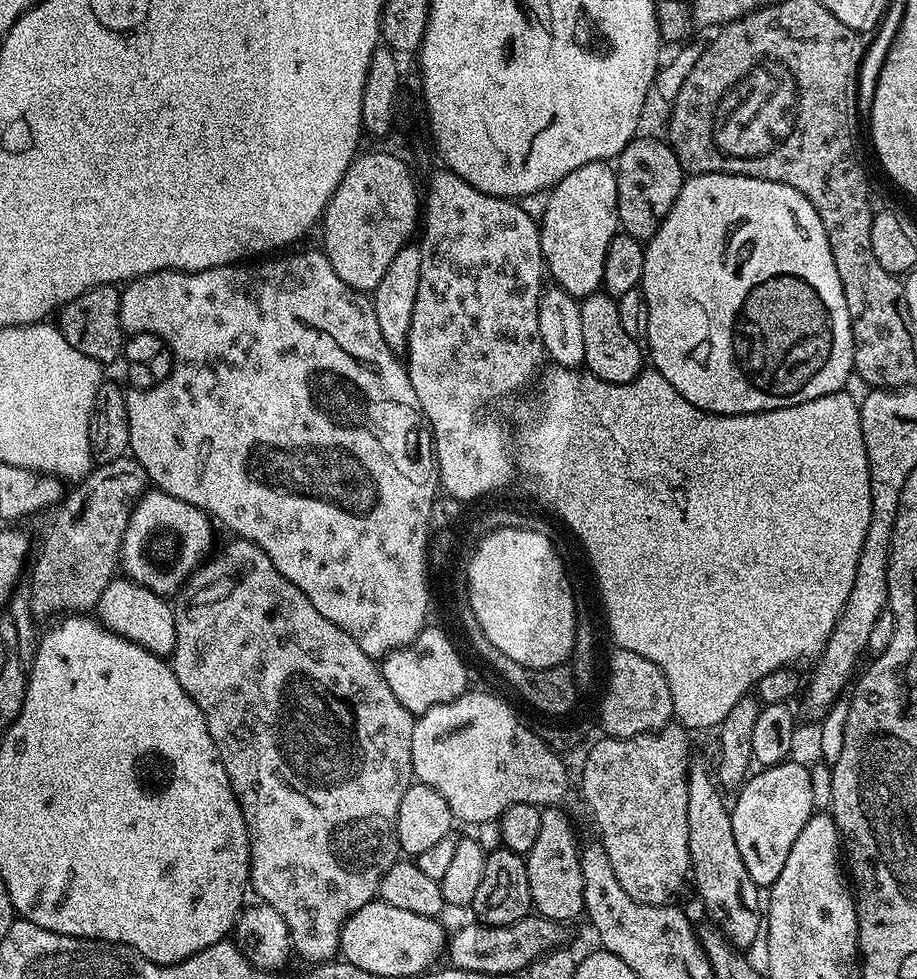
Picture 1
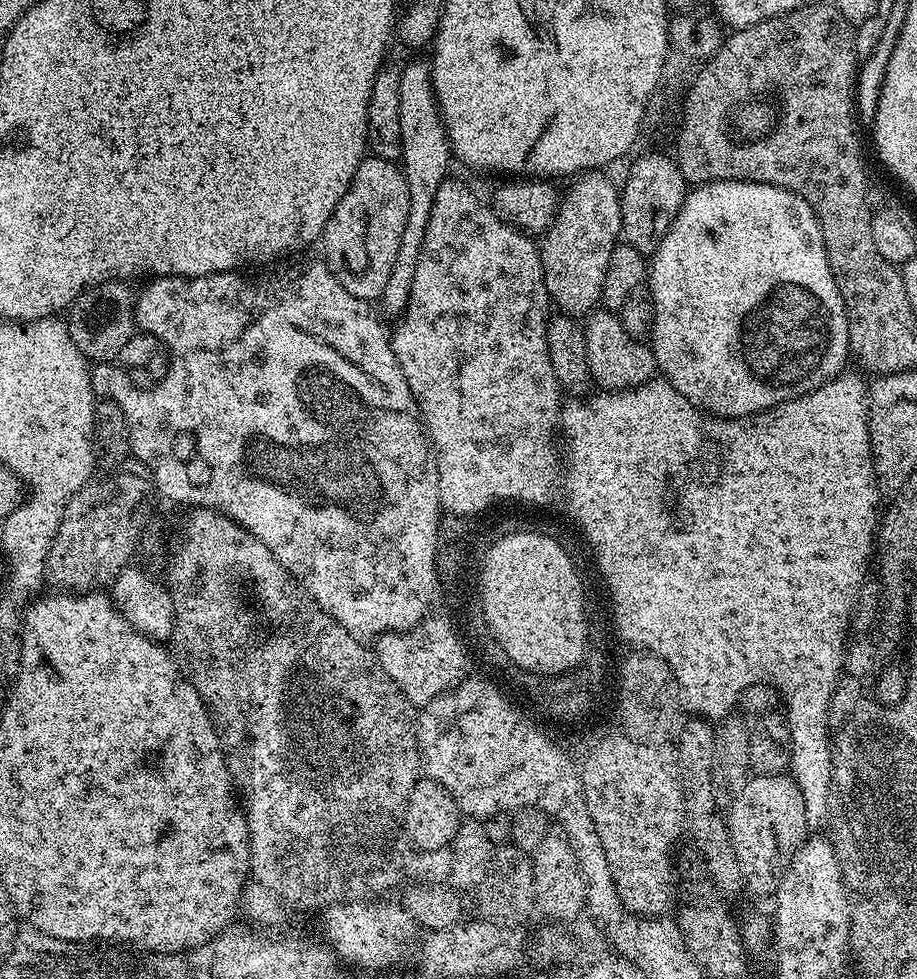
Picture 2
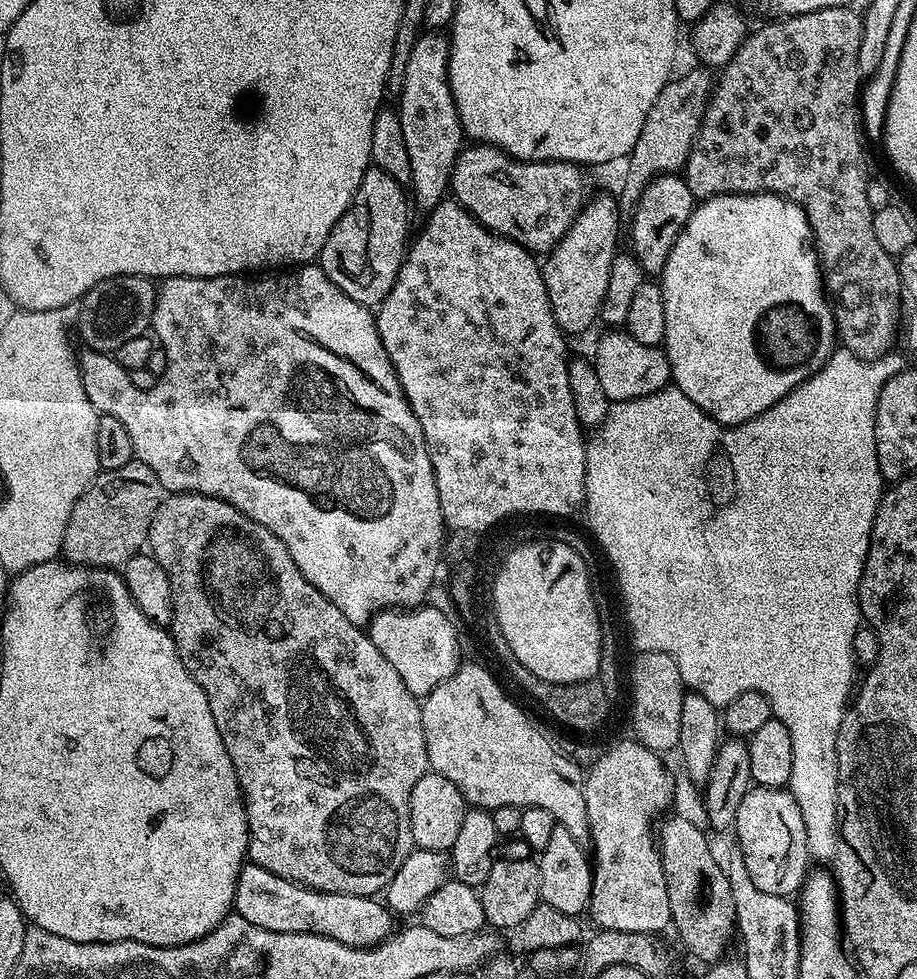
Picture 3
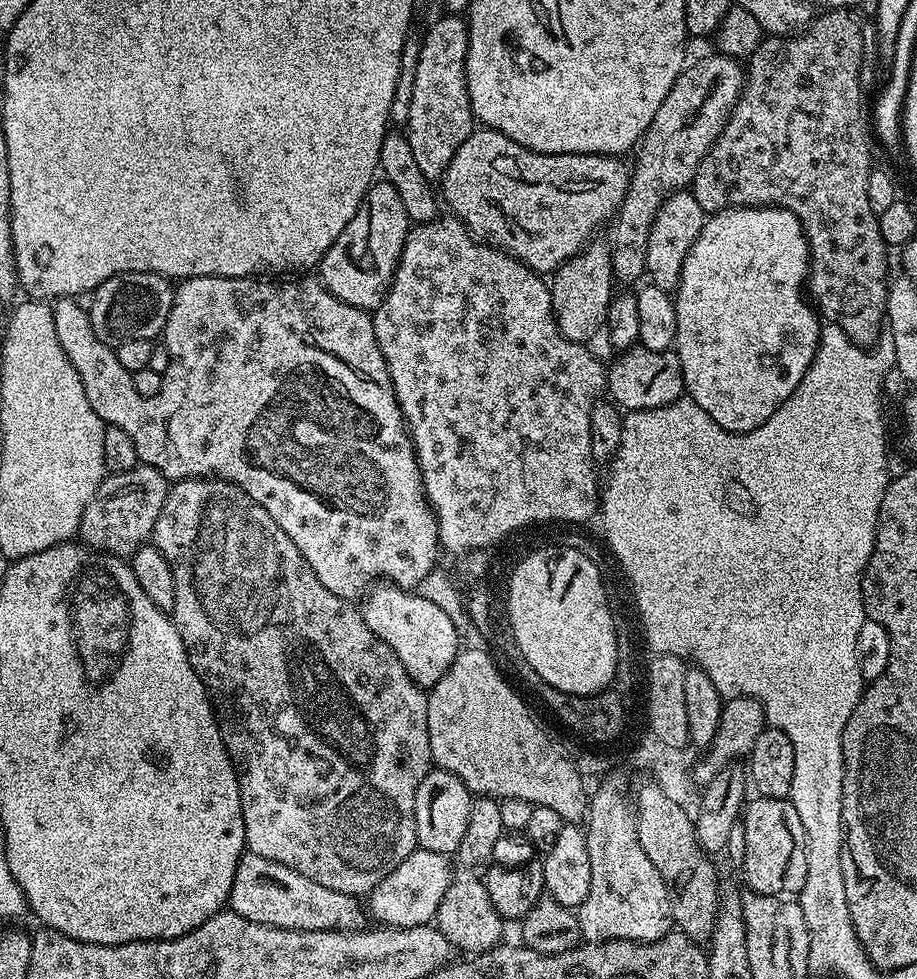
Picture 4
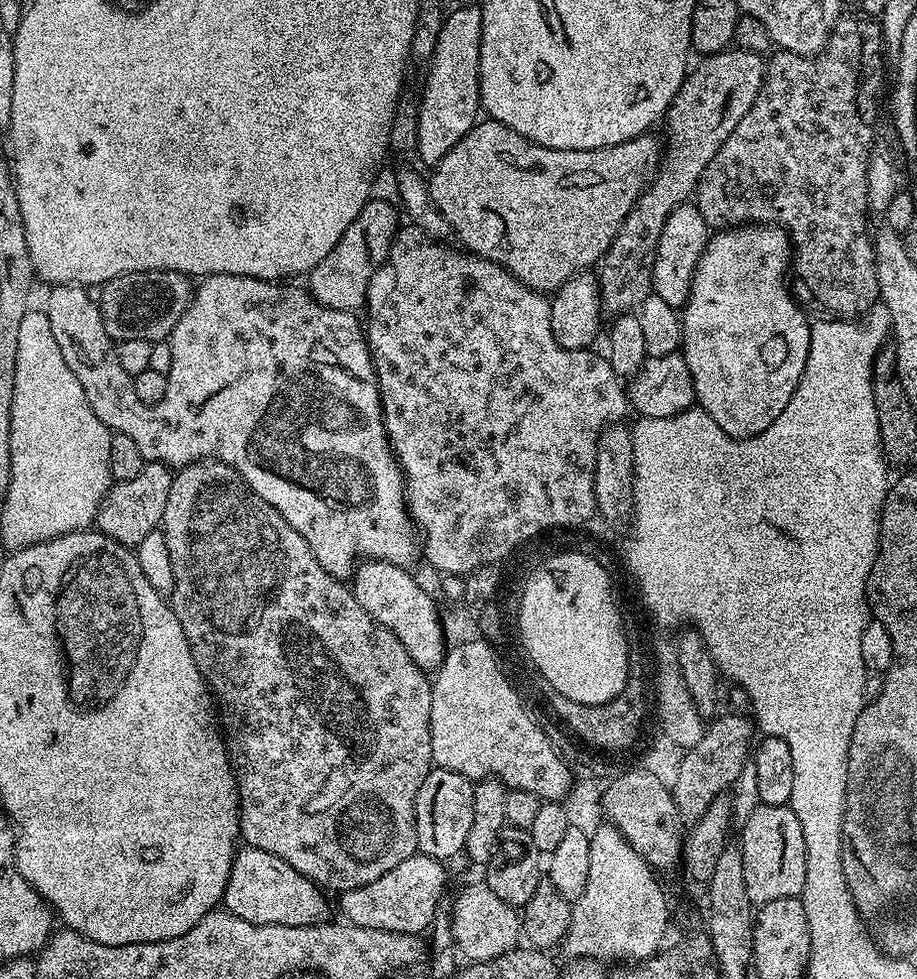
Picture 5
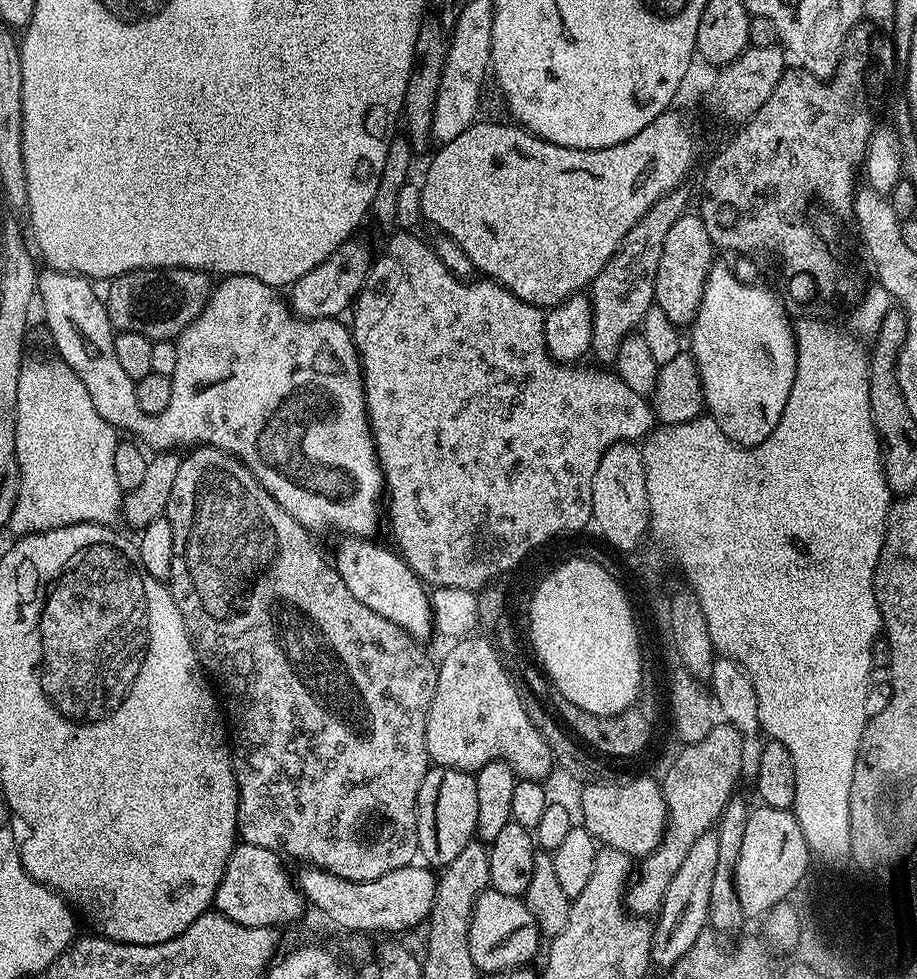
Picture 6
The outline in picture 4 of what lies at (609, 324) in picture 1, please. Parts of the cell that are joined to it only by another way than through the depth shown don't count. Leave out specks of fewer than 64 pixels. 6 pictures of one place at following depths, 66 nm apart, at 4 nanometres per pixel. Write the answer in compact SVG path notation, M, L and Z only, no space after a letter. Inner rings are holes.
M639 346L625 348L606 368L606 392L611 403L625 413L666 406L685 395L682 366L675 351L651 352Z

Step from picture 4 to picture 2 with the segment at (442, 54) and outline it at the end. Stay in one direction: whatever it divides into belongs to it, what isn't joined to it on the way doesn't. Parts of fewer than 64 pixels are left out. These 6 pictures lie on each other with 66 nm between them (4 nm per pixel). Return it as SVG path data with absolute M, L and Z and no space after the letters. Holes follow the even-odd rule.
M416 60L413 64L404 64L400 69L402 87L399 108L402 110L402 171L406 186L410 190L410 214L402 230L402 242L398 246L398 258L394 260L394 270L386 280L386 290L382 290L379 303L384 304L392 318L399 317L408 305L410 290L414 282L414 270L426 238L426 226L430 222L430 210L434 206L434 197L438 195L438 186L449 179L448 167L454 164L452 146L448 142L448 132L444 128L444 115L436 101L436 90L432 84L432 69L427 63Z

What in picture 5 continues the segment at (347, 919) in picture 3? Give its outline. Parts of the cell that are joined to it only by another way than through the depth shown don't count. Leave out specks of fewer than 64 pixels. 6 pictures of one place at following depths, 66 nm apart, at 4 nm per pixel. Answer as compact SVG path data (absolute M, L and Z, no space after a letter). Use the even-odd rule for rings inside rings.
M244 846L237 851L232 863L222 904L227 912L251 924L305 928L329 919L327 898L313 880L298 874L298 870L282 862L282 858L274 858L274 854L266 854L266 850Z

